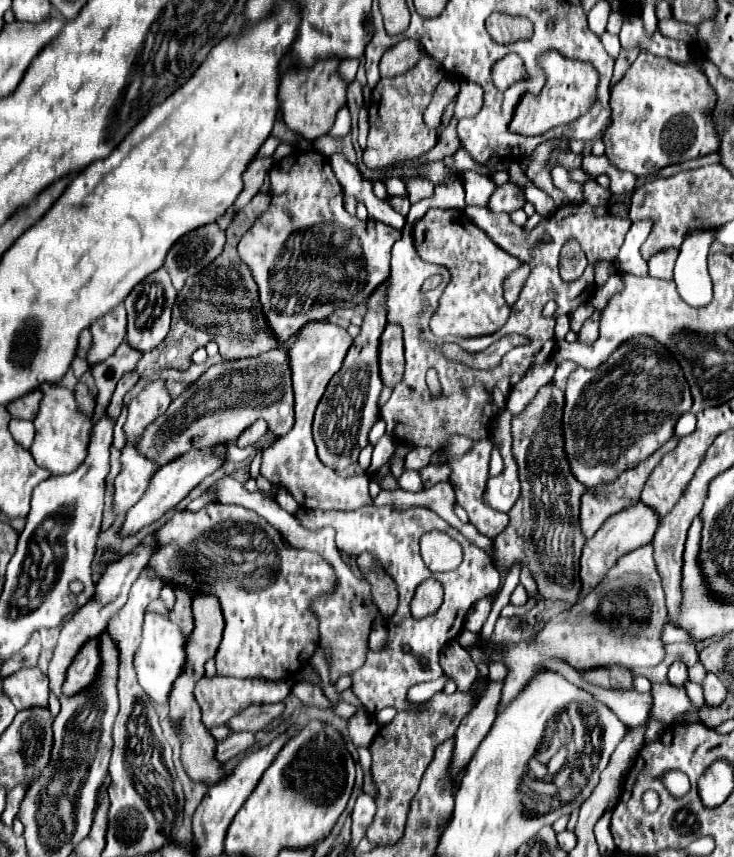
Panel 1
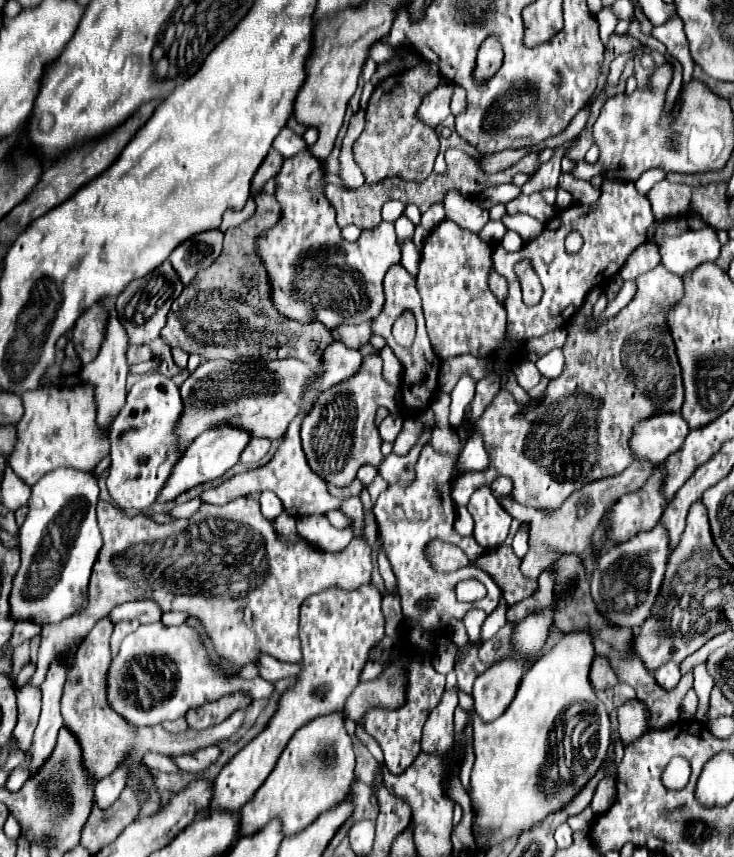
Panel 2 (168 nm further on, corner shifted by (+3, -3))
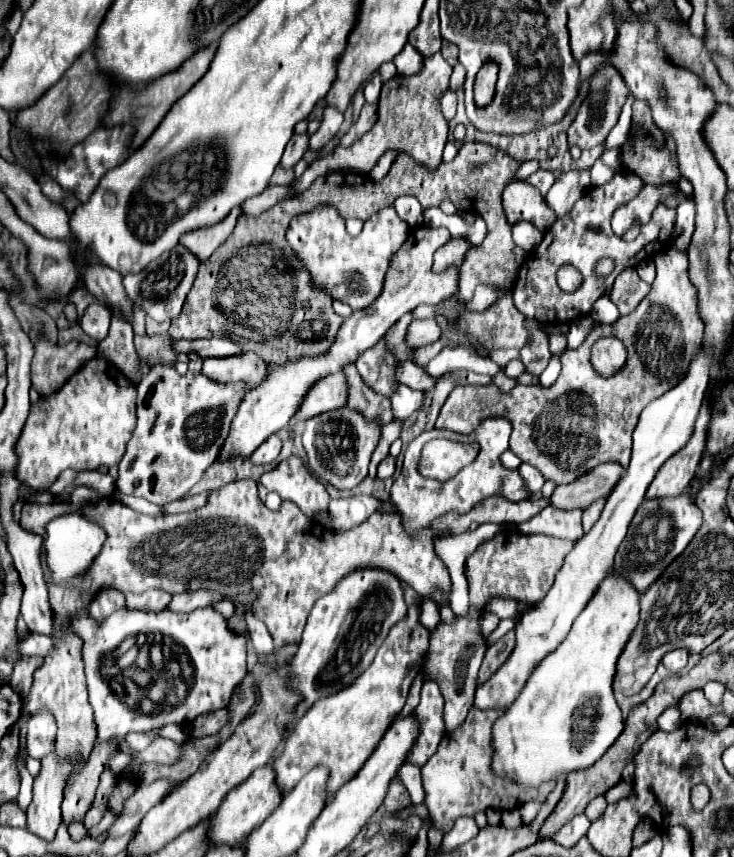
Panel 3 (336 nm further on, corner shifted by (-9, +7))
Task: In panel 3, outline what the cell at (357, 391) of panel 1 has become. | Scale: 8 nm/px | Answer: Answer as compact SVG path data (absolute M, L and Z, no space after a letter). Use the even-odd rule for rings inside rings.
M342 406L324 412L320 416L314 416L306 420L304 428L304 448L308 466L318 478L330 482L338 490L352 490L366 478L366 468L374 448L378 446L380 434L382 434L382 424L378 416L368 420L362 412L350 406Z

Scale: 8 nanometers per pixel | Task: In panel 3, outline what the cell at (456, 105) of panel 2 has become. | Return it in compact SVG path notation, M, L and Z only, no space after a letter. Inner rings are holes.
M458 62L458 64L454 66L452 78L450 78L450 90L452 90L452 92L462 90L462 86L464 86L464 82L466 82L466 74L464 74L464 72L466 72L466 70L464 70L464 66Z

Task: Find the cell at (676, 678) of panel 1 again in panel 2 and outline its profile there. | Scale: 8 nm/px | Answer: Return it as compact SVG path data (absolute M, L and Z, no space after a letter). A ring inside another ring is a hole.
M666 662L662 664L658 670L654 670L654 678L658 684L662 684L664 688L674 688L680 680L680 670L676 662Z

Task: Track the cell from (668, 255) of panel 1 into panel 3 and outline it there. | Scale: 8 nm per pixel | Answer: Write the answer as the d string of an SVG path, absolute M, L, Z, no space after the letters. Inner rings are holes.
M668 246L654 256L654 262L656 262L656 280L650 292L646 294L646 298L638 304L638 308L628 316L620 316L610 326L596 324L580 348L566 350L562 354L562 372L550 388L544 388L540 384L538 386L518 384L514 390L506 394L496 384L456 386L440 410L436 428L466 434L466 432L474 432L478 424L482 424L486 418L500 418L500 416L508 418L512 422L510 450L522 462L528 462L534 468L538 468L540 474L546 480L552 480L556 486L578 480L582 474L590 472L602 462L618 462L624 468L628 468L630 450L632 450L632 430L638 422L642 408L684 380L690 368L690 360L698 354L698 346L702 344L702 336L704 336L704 324L696 308L696 288L688 280L688 256ZM606 336L614 336L622 340L628 350L626 364L612 378L604 378L592 366L592 344Z

